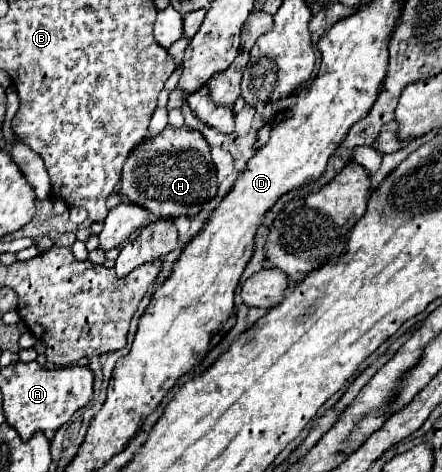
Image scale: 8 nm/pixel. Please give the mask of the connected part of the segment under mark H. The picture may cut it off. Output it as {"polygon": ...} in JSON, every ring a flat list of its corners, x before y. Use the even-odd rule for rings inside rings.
{"polygon":[[165,128,157,138,145,140,143,146,129,154,121,172,119,192,123,202,139,202,139,206,147,206,157,216,195,218,217,194,217,174,203,134,187,128]]}

